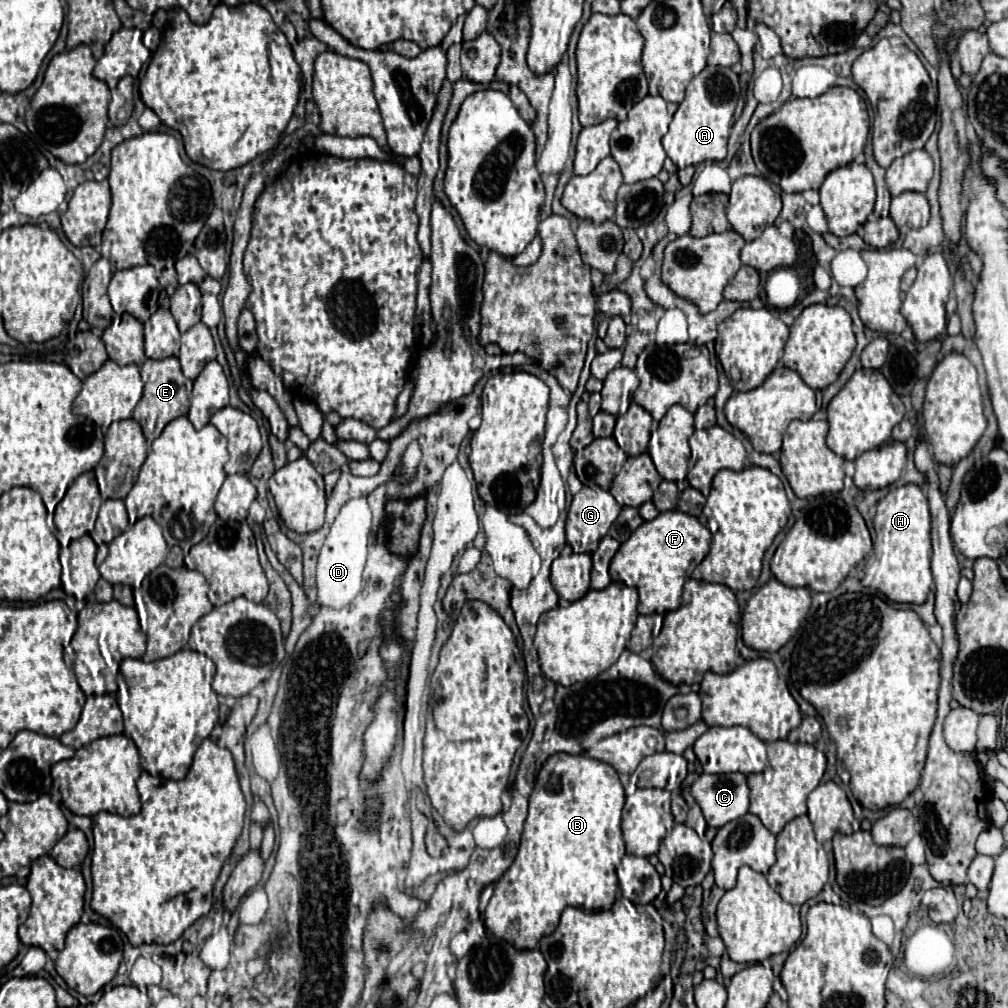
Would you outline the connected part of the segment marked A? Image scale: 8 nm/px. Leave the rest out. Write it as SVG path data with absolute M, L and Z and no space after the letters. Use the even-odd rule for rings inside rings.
M706 66L686 88L686 98L678 106L662 146L668 158L682 170L690 164L700 164L704 160L724 160L728 136L732 128L734 108L740 98L738 76L730 68Z

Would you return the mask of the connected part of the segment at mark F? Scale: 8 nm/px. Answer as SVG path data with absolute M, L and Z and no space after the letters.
M680 510L660 512L654 520L638 526L632 536L622 542L610 562L610 578L634 586L640 594L640 614L666 614L680 606L682 586L692 570L704 560L712 544L712 534L694 516Z

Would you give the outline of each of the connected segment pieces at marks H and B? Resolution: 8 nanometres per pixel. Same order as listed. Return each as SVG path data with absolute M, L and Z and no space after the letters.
M906 484L906 486L896 488L896 490L892 488L878 502L878 512L874 516L874 530L876 530L876 536L873 539L874 557L866 560L865 576L862 578L862 584L882 592L892 602L924 604L926 596L928 596L928 592L932 588L932 572L930 572L932 544L930 544L930 510L928 510L928 500L922 494L920 486Z
M558 752L550 756L542 766L530 796L528 818L524 822L518 854L512 866L496 882L494 894L486 906L486 928L518 950L524 950L536 948L542 936L548 936L556 930L560 914L566 906L584 910L610 910L618 892L616 866L621 864L622 856L626 854L621 830L623 806L624 788L618 772L612 766L586 754Z

